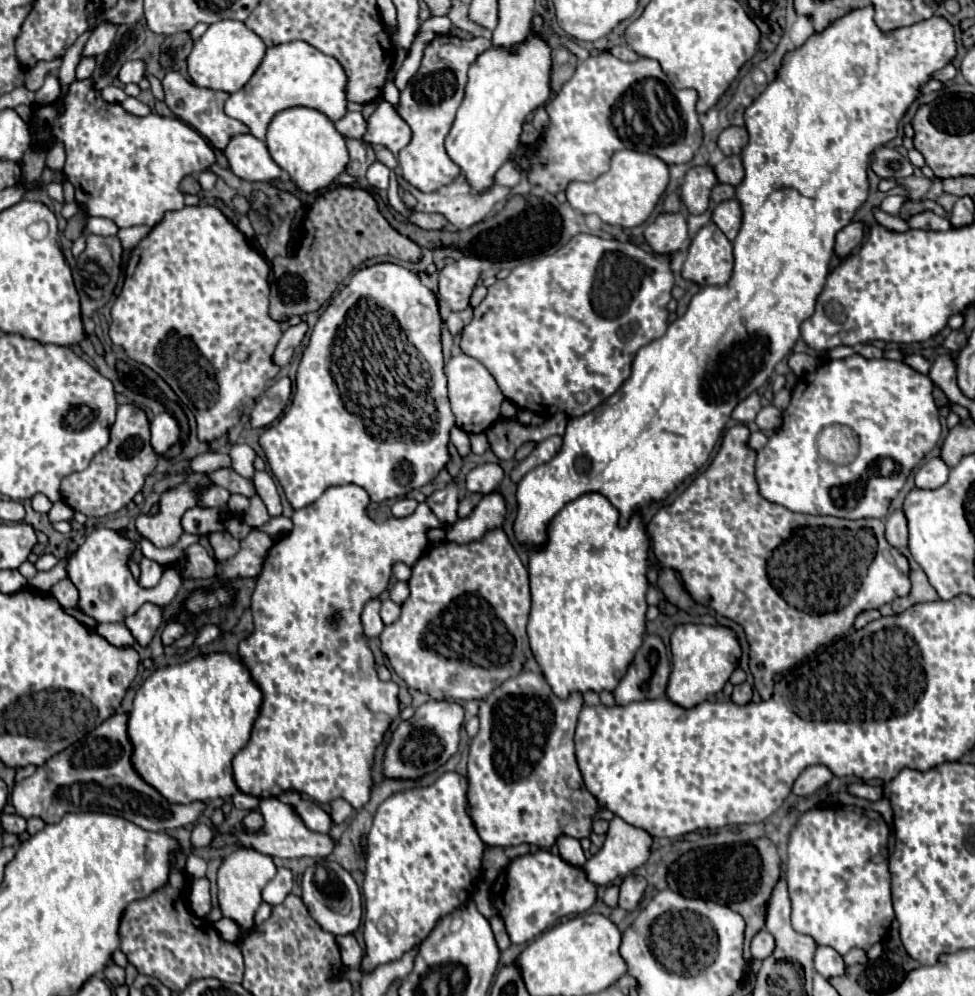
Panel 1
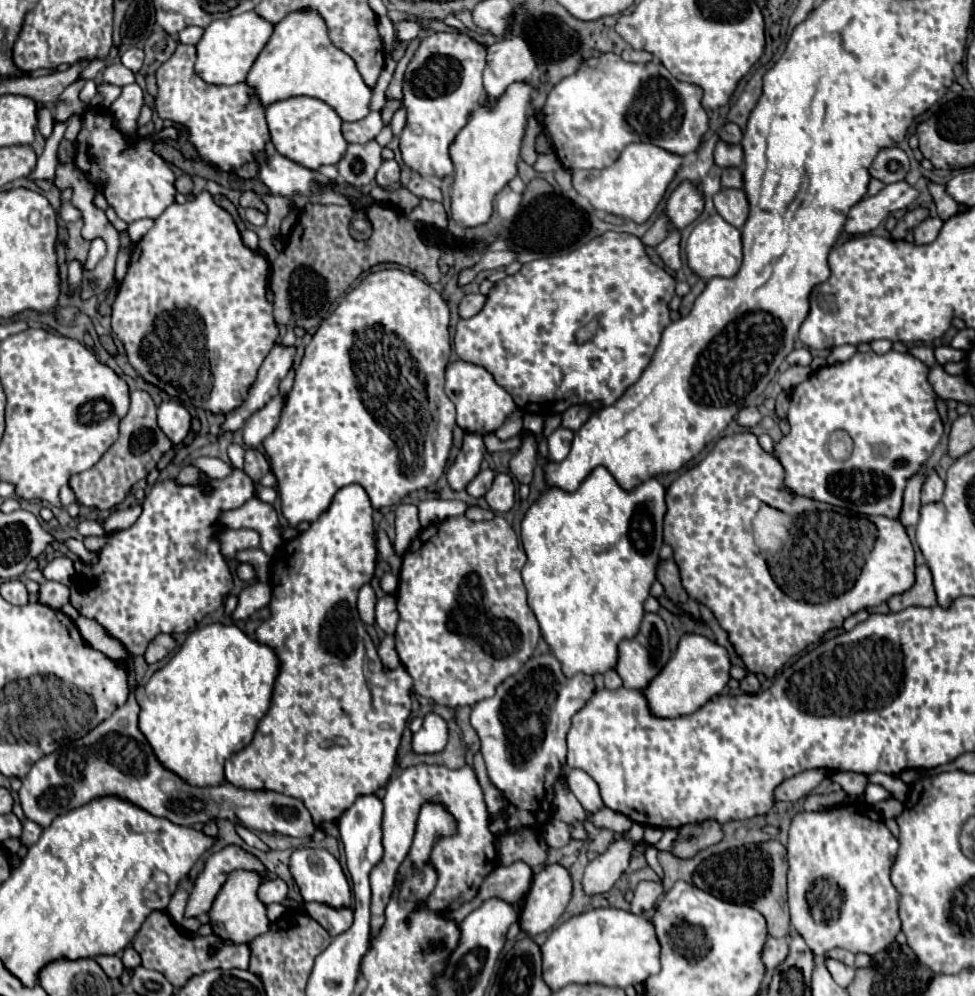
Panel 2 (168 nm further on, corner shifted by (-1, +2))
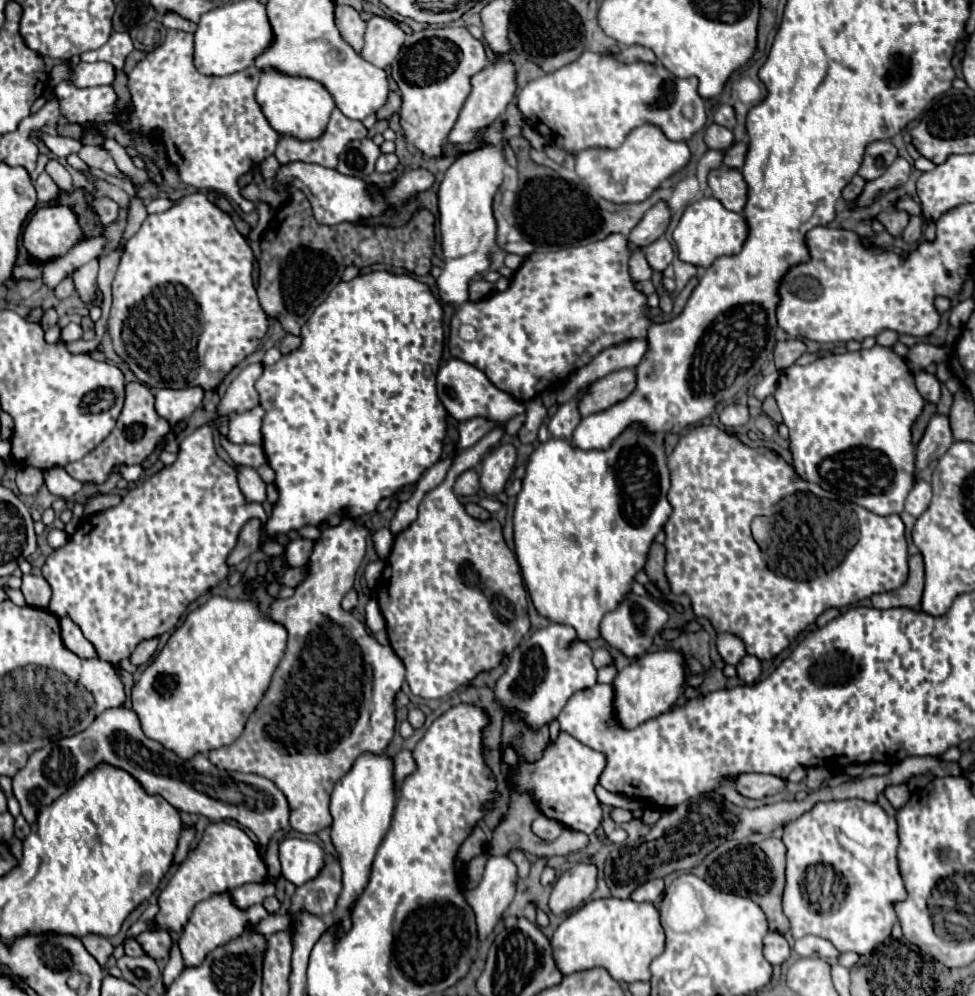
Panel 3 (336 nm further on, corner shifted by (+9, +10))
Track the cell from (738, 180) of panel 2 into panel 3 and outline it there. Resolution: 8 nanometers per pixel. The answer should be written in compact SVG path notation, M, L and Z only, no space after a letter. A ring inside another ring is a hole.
M737 142L737 144L733 144L733 146L727 150L723 164L729 166L729 168L741 170L743 164L745 164L745 154L747 154L747 144L745 144L745 142Z

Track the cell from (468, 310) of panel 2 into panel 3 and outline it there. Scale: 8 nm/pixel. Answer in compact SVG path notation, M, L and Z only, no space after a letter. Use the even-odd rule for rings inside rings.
M477 280L477 282L471 282L471 286L469 286L471 302L483 300L483 298L491 296L493 292L495 292L495 284L491 284L491 282L487 282L487 280Z

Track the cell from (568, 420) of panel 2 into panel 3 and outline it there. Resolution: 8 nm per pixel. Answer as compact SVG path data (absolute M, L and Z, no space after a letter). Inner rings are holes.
M623 368L611 372L591 384L591 390L589 394L583 396L579 410L583 416L609 410L617 402L623 402L635 390L635 386L637 386L635 368Z

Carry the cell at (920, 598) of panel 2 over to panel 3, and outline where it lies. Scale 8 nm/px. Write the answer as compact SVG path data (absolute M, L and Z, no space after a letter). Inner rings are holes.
M921 554L909 556L909 578L907 582L891 592L871 596L873 608L917 608L923 596L923 558Z

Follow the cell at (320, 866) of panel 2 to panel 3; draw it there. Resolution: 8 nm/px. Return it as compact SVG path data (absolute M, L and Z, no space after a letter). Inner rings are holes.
M285 838L279 842L279 860L283 876L295 886L301 886L321 872L321 866L325 864L325 852L311 840Z

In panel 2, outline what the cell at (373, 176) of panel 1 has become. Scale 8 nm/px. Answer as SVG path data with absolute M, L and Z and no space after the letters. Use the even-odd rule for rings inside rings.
M385 160L385 162L379 166L379 170L377 170L375 182L377 182L381 188L389 188L389 186L399 184L399 164L397 164L395 160Z

